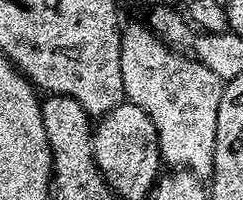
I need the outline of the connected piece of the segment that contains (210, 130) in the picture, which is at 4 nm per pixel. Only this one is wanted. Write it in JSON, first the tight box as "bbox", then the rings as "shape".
{"bbox":[120,22,224,179],"shape":[[[134,22],[122,32],[120,48],[120,76],[124,76],[124,98],[129,105],[144,111],[154,125],[154,137],[161,161],[167,167],[190,171],[198,179],[209,179],[214,173],[214,149],[216,148],[216,112],[220,112],[220,96],[224,80],[212,72],[203,62],[197,62],[173,46],[167,46],[149,25]]]}

